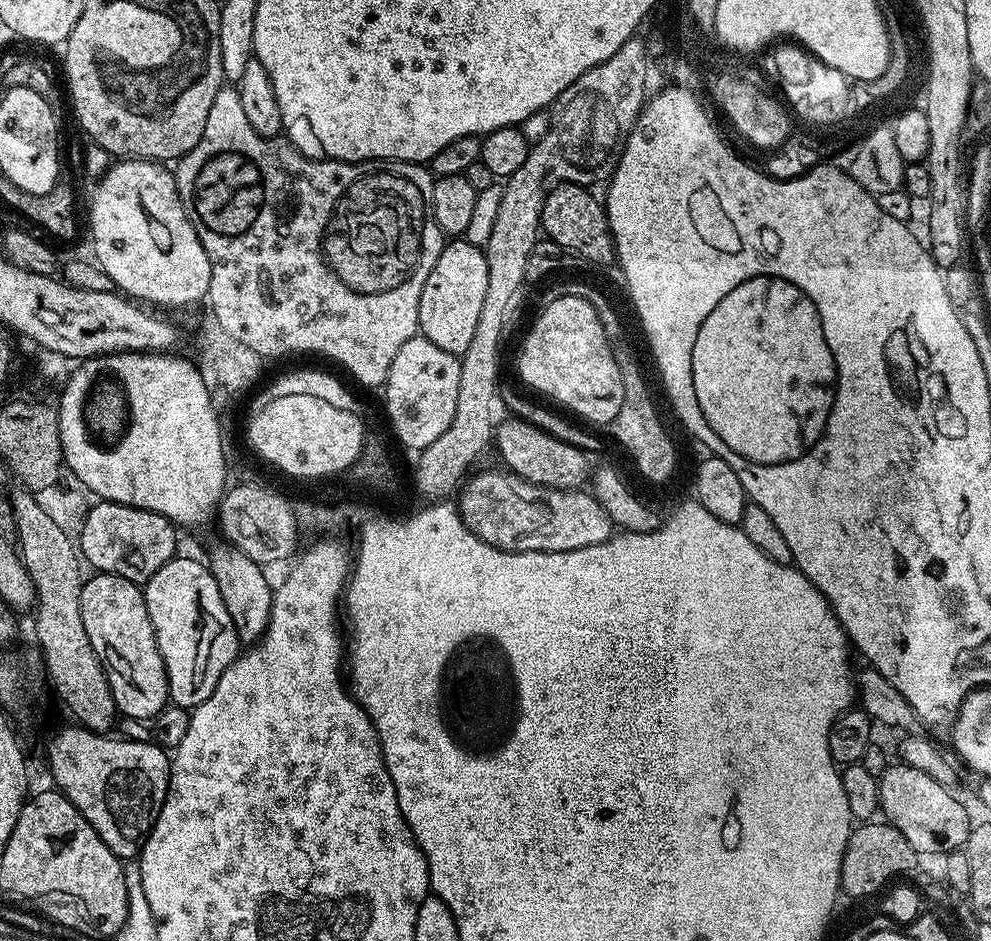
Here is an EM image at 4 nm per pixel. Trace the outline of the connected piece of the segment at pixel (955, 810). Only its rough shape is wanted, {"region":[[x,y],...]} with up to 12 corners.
{"region":[[903,762],[880,807],[918,854],[963,849],[974,820],[951,787]]}

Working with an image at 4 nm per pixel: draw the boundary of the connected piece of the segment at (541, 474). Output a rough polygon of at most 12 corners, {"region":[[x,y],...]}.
{"region":[[524,420],[495,425],[512,475],[544,488],[589,483],[589,453]]}

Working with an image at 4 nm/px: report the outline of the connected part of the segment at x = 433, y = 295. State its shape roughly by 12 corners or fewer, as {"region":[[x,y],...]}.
{"region":[[449,239],[422,286],[419,335],[463,354],[487,281],[484,248]]}

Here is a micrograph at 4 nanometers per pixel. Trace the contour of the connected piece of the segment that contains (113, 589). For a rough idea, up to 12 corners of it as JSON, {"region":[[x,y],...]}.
{"region":[[89,575],[82,626],[121,717],[169,703],[143,587]]}

